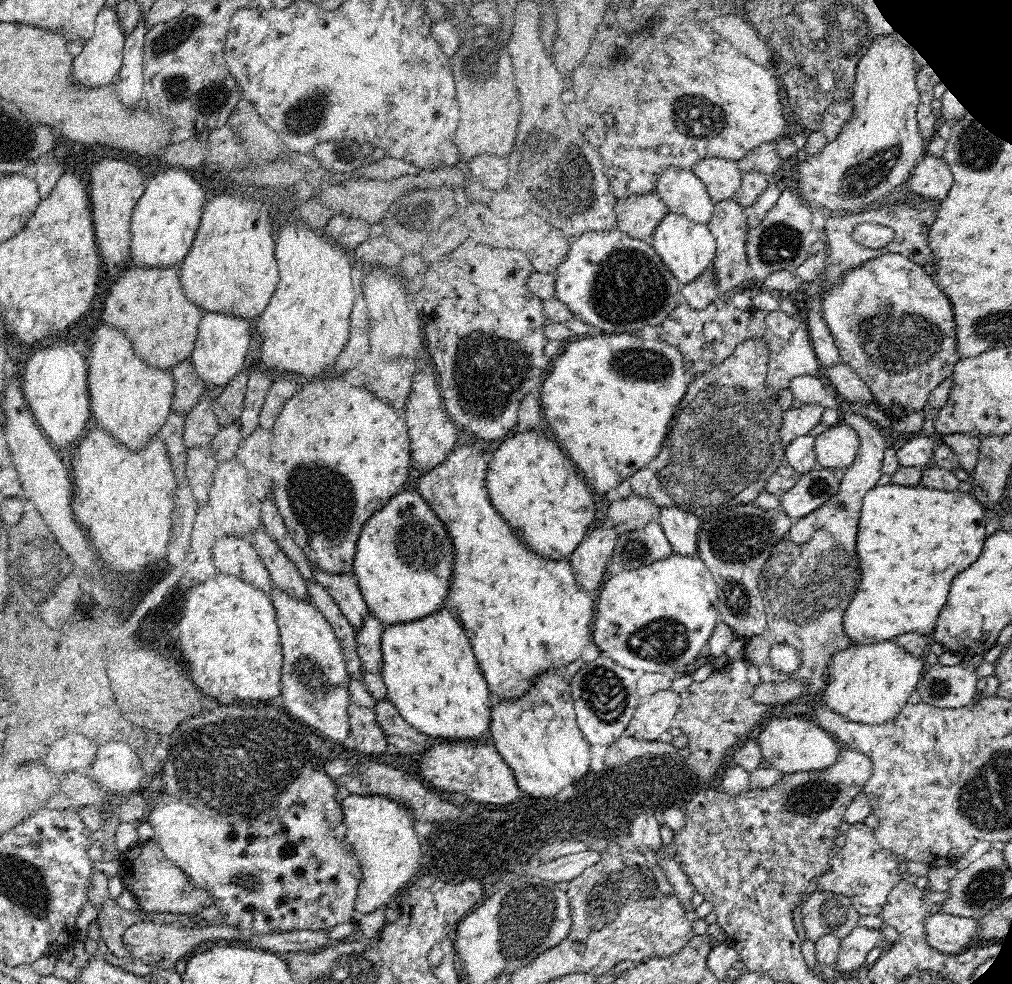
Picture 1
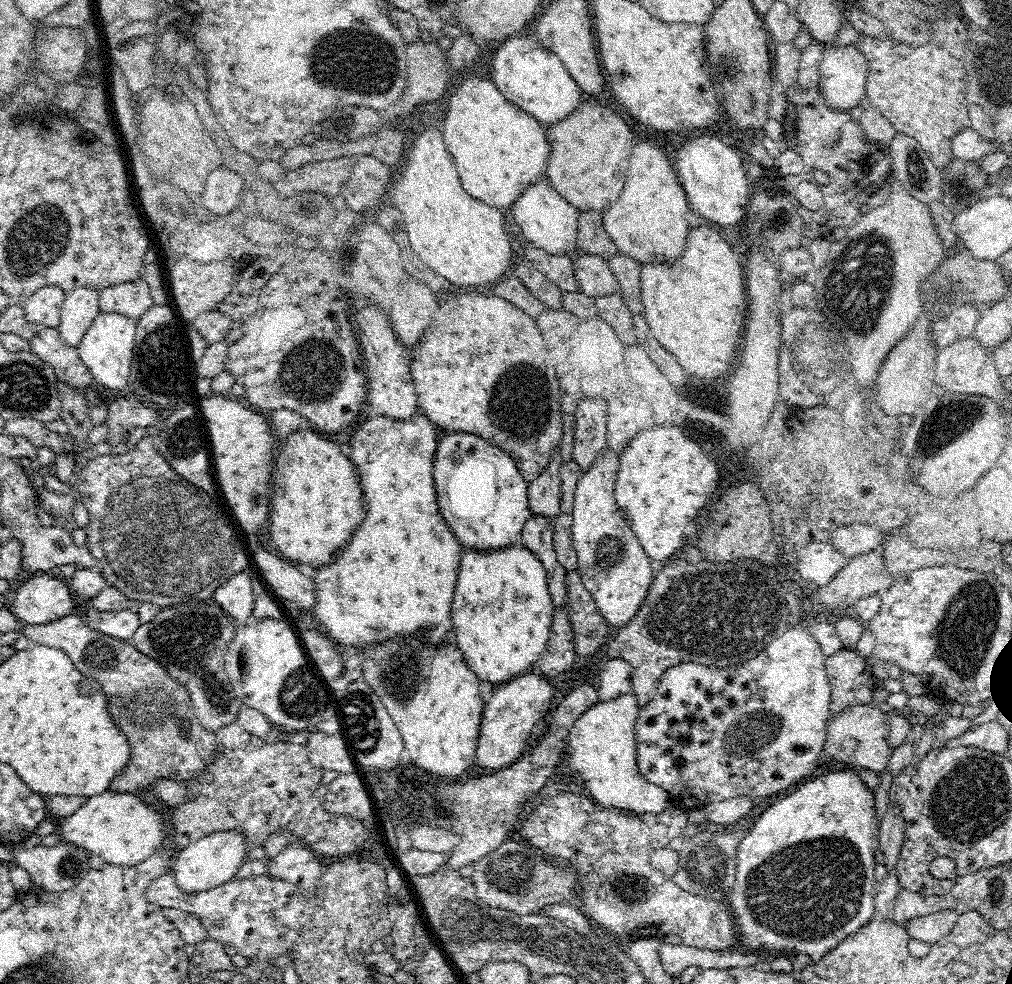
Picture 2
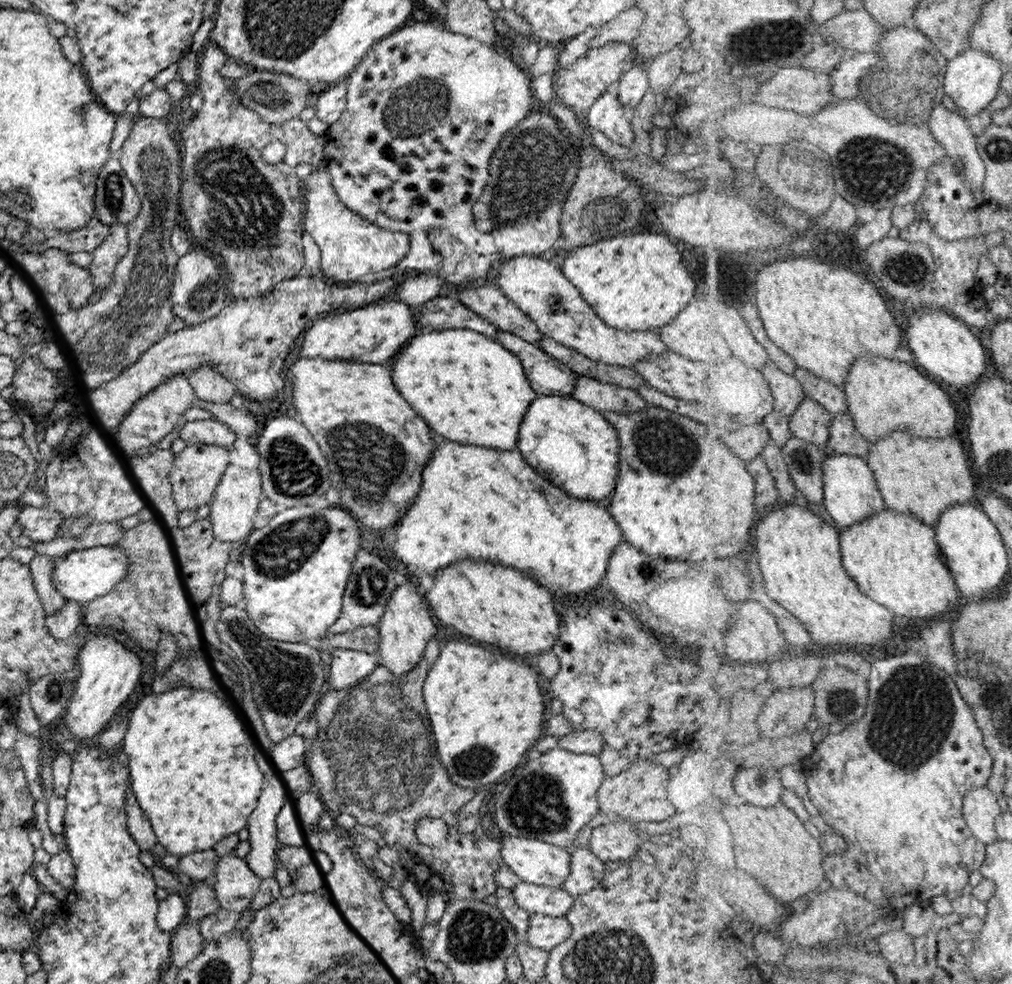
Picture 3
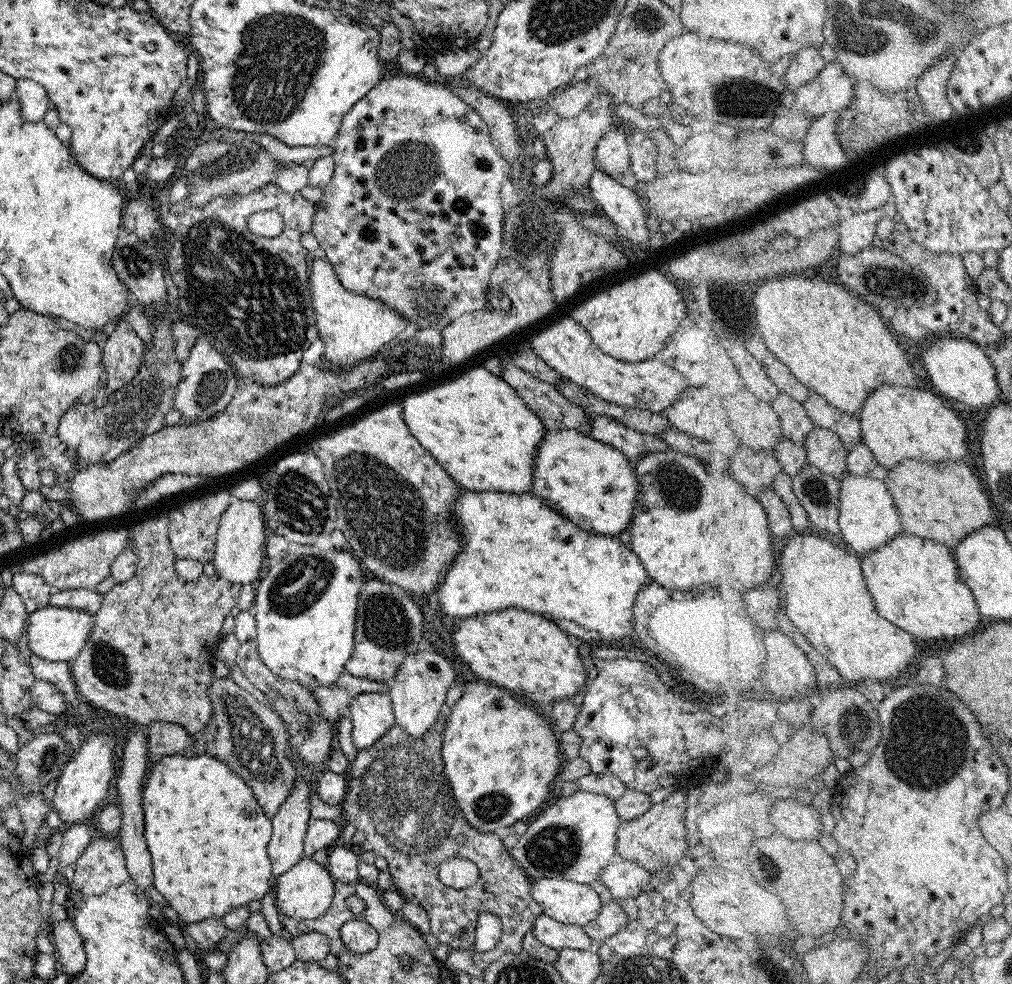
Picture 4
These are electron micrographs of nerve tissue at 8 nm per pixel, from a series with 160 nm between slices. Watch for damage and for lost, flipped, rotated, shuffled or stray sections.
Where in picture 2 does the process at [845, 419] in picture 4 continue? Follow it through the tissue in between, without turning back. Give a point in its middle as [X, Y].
[628, 270]

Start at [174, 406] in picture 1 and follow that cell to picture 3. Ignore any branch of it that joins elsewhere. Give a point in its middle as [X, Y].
[845, 439]

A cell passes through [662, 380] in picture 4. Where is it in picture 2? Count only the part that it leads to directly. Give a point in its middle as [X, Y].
[614, 569]

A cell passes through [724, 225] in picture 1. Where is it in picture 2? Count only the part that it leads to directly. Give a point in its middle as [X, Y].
[45, 343]

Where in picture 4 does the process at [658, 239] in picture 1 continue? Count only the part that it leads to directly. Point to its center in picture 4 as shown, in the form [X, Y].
[571, 903]

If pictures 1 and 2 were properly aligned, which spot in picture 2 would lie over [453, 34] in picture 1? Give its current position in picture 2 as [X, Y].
[194, 60]

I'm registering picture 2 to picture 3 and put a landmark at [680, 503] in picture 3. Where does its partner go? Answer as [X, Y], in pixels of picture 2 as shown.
[464, 356]

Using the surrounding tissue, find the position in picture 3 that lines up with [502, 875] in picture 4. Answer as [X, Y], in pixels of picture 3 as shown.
[468, 838]

